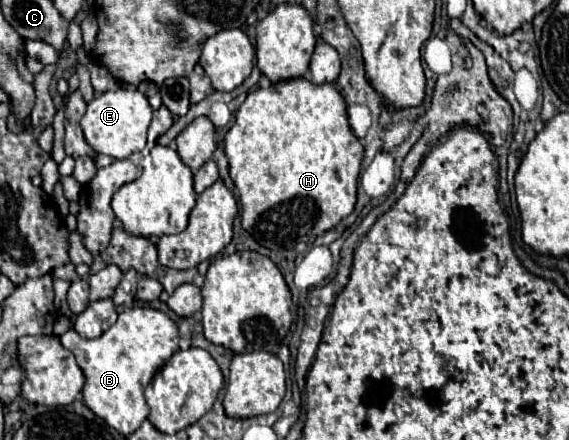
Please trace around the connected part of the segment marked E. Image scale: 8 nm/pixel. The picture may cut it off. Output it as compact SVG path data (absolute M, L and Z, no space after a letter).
M119 88L115 92L97 94L87 104L87 112L81 118L83 138L97 154L107 154L111 158L129 158L131 154L145 148L151 114L151 104L137 88Z

